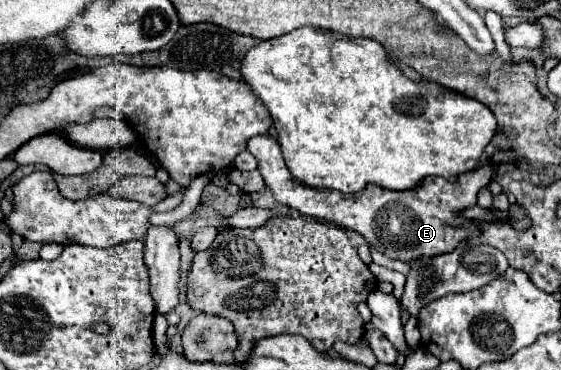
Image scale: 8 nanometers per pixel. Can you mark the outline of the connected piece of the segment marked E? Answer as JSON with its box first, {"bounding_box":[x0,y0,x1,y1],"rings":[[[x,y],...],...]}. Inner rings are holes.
{"bounding_box":[247,133,495,261],"rings":[[[269,133],[251,137],[247,143],[247,149],[257,159],[257,165],[259,165],[257,169],[261,171],[265,185],[273,191],[279,203],[285,203],[297,209],[301,215],[309,215],[321,221],[331,221],[339,227],[351,229],[361,237],[365,237],[365,241],[371,247],[375,247],[377,251],[385,253],[391,259],[413,261],[421,255],[429,257],[429,255],[447,253],[447,251],[453,251],[461,241],[481,235],[479,225],[475,221],[465,219],[461,213],[467,207],[473,207],[477,203],[477,193],[481,187],[489,185],[495,165],[485,165],[475,171],[463,173],[455,183],[447,179],[431,177],[431,179],[425,179],[413,191],[391,191],[391,189],[369,183],[363,191],[343,197],[341,191],[305,187],[297,179],[293,179],[285,165],[279,141]]]}

